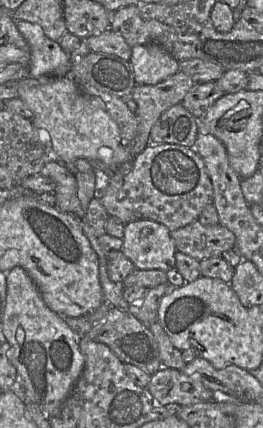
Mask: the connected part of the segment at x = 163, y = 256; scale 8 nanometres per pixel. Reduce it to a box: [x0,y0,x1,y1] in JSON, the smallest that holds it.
[122,219,177,270]

